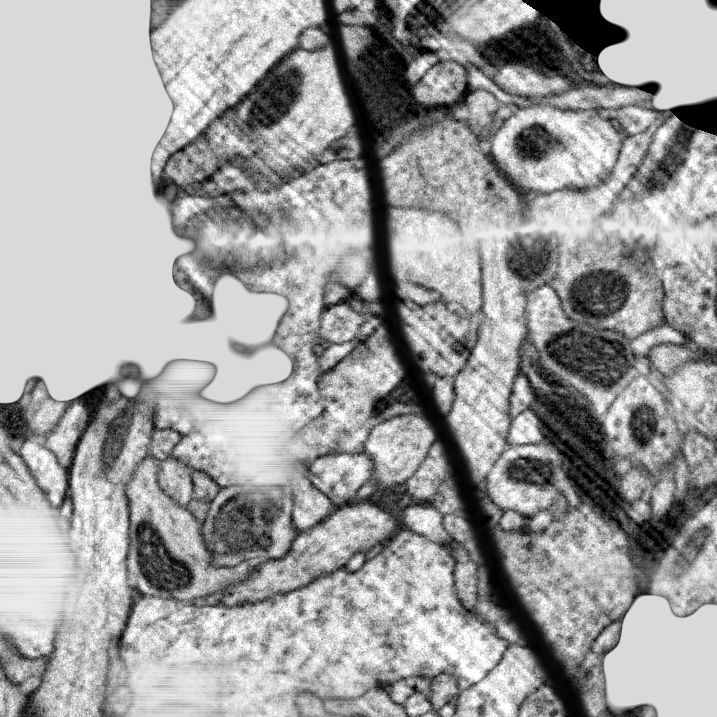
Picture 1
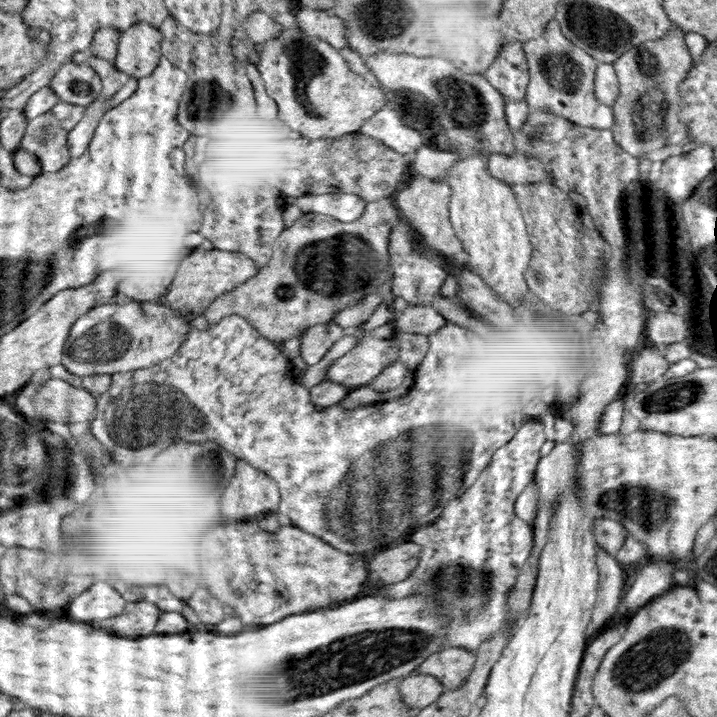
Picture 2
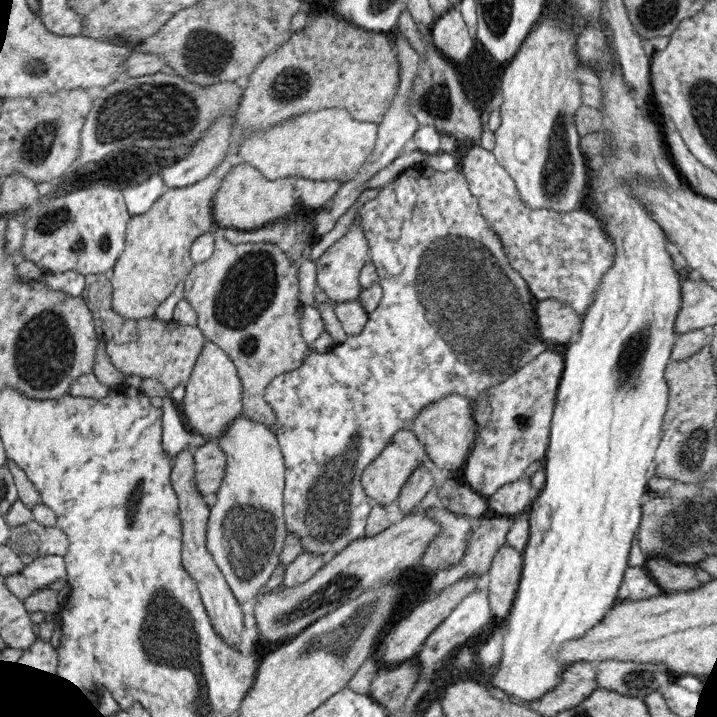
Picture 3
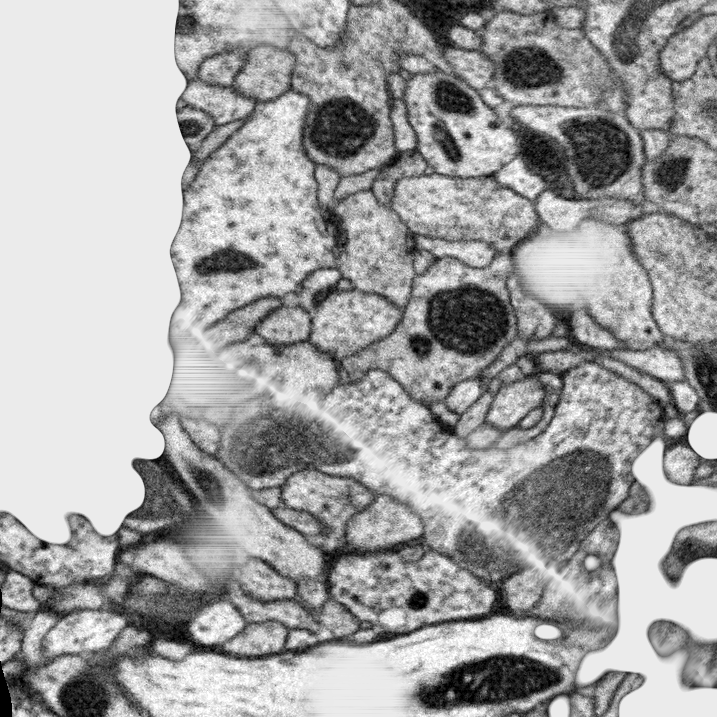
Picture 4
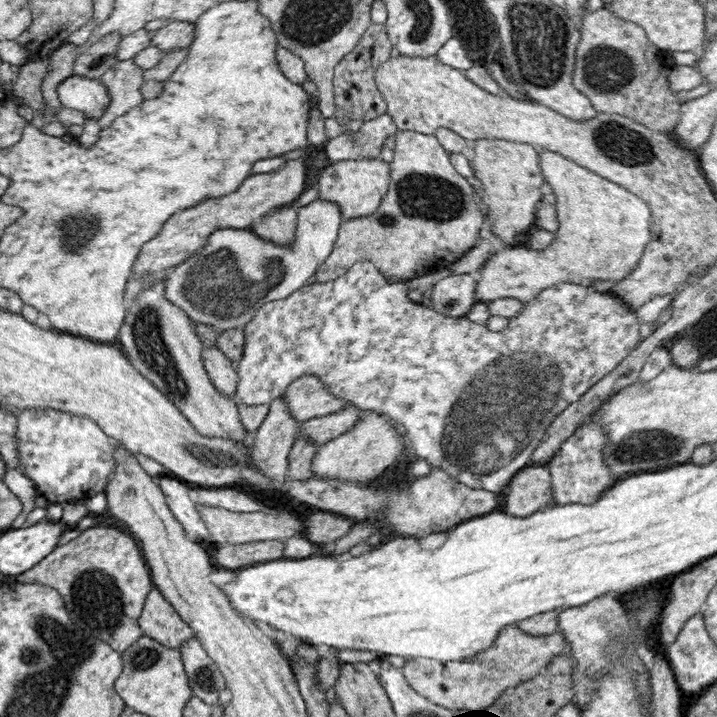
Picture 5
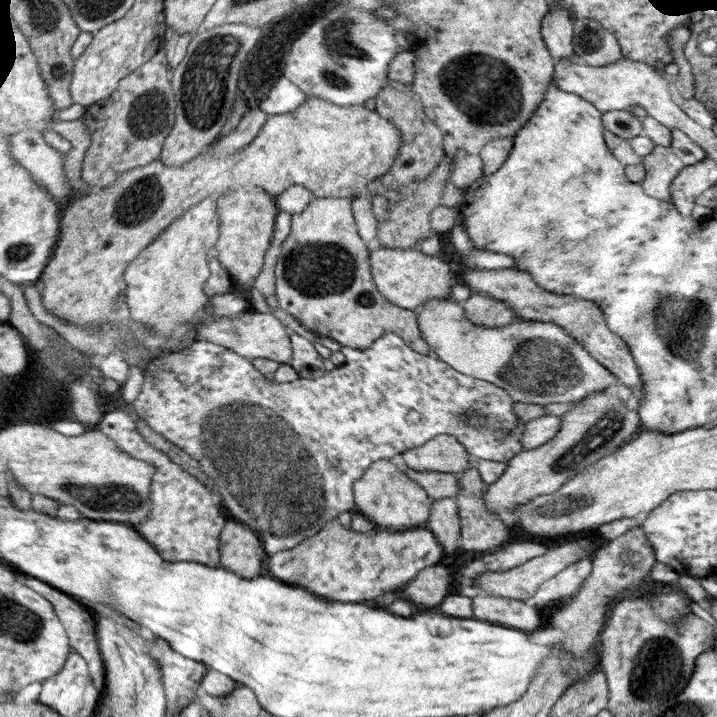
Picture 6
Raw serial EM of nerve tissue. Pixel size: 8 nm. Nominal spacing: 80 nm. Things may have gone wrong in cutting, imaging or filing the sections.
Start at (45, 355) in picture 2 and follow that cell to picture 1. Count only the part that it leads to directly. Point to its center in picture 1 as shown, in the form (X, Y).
(359, 526)

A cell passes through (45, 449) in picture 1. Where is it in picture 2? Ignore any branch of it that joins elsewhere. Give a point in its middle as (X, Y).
(102, 601)

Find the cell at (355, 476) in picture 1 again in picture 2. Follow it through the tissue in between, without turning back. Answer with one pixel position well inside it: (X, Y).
(112, 340)

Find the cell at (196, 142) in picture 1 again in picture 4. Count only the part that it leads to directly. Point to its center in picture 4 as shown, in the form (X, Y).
(522, 592)

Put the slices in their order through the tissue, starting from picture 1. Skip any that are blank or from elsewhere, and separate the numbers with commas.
1, 5, 6, 3, 4, 2

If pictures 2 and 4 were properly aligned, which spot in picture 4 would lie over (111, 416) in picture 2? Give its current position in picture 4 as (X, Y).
(227, 442)

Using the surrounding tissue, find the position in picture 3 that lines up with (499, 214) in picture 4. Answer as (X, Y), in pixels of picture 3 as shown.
(170, 221)

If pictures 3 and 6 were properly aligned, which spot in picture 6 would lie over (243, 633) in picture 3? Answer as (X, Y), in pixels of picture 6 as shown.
(636, 398)

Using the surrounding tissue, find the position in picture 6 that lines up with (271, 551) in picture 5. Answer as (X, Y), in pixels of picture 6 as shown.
(480, 611)

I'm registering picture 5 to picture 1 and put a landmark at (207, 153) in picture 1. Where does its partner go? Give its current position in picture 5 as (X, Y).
(552, 485)

